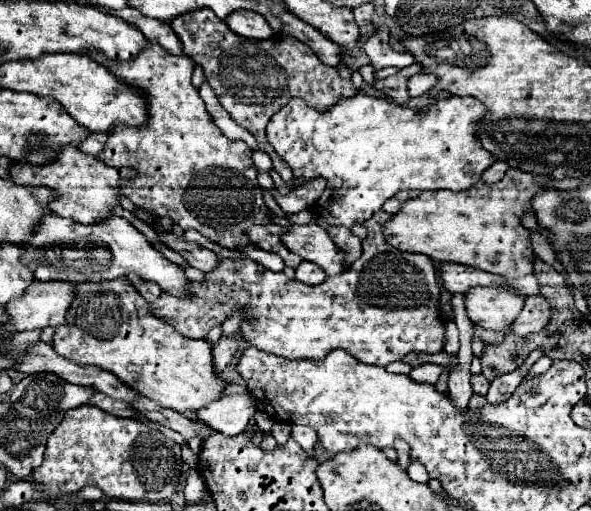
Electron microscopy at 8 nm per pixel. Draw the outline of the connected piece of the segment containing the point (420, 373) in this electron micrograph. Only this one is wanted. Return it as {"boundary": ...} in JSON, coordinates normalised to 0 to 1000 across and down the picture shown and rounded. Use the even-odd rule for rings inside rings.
{"boundary":[[[719,710],[719,714],[709,714],[709,718],[699,718],[699,726],[692,730],[692,738],[699,746],[719,746],[719,750],[739,750],[746,726],[751,726],[751,718],[733,710]]]}

